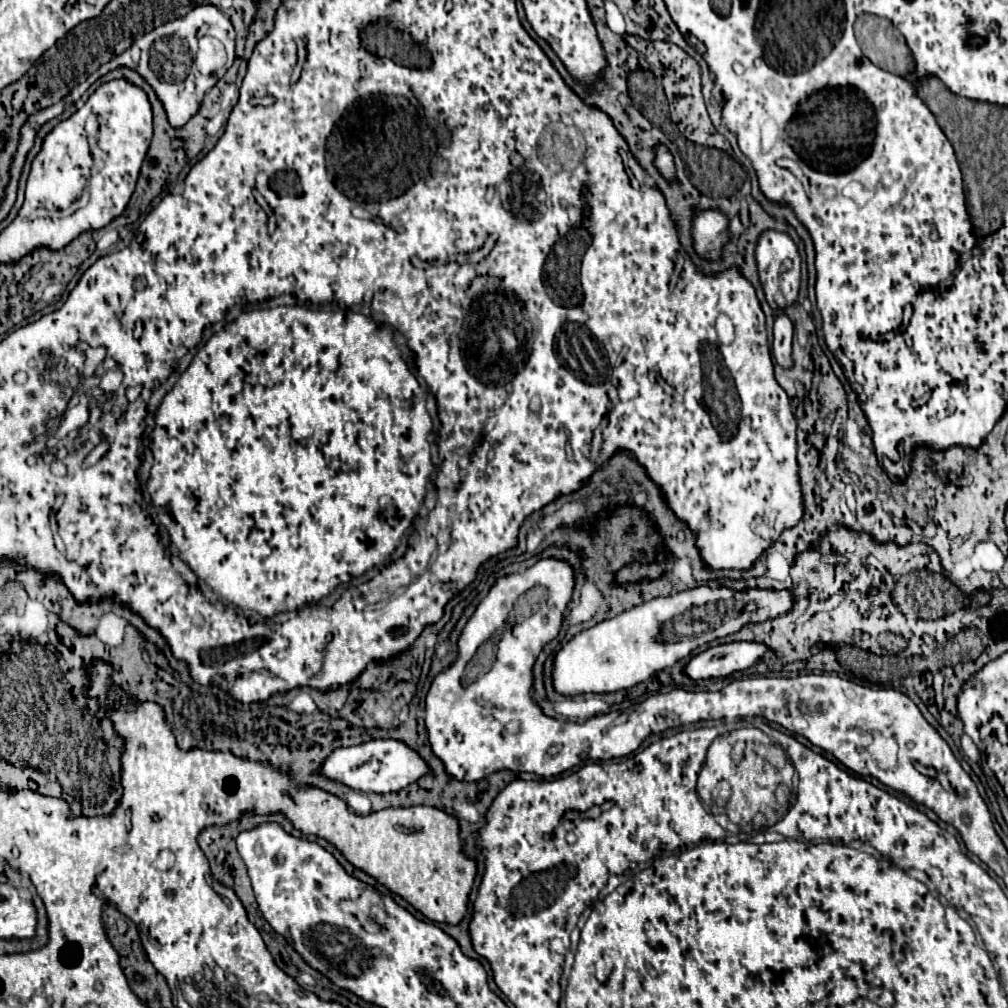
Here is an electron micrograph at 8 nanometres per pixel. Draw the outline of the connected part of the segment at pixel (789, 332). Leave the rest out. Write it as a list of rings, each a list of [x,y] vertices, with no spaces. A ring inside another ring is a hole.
[[[786,314],[775,318],[773,325],[772,356],[776,363],[784,368],[791,368],[792,342],[794,337],[794,326]]]

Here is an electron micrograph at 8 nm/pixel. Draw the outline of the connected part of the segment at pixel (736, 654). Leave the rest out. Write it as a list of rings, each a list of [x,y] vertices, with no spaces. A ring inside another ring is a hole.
[[[724,643],[718,647],[710,647],[690,659],[690,663],[684,667],[684,673],[694,681],[726,677],[734,671],[752,667],[766,655],[766,651],[768,649],[760,643]]]

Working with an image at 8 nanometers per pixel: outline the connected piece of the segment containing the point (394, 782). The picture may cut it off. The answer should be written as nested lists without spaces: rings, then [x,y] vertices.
[[[372,739],[368,743],[360,743],[354,747],[336,749],[322,761],[318,769],[318,775],[364,793],[400,791],[410,783],[418,781],[426,773],[428,773],[428,765],[424,763],[424,759],[408,745],[394,739]]]

